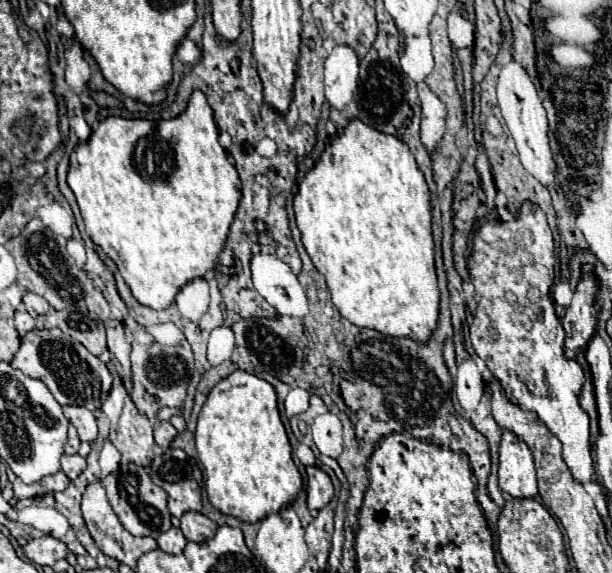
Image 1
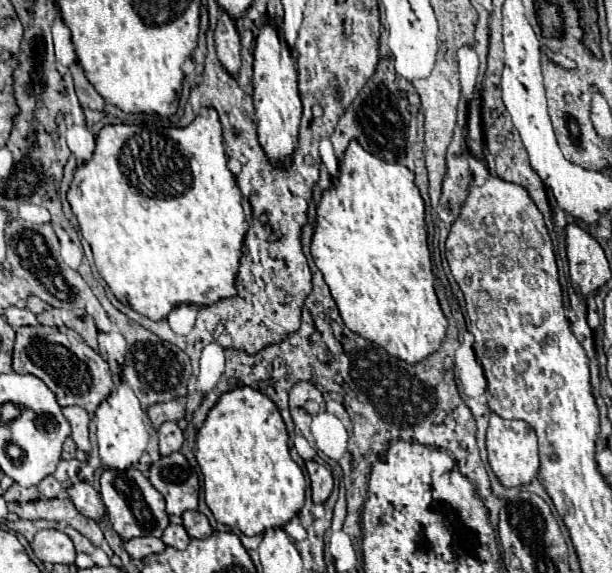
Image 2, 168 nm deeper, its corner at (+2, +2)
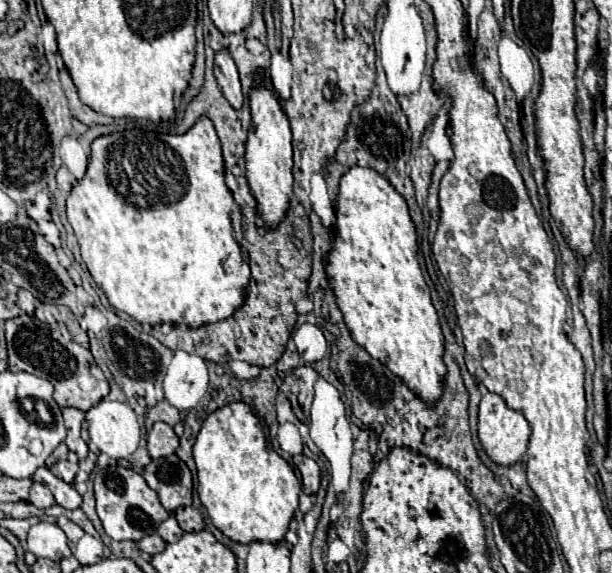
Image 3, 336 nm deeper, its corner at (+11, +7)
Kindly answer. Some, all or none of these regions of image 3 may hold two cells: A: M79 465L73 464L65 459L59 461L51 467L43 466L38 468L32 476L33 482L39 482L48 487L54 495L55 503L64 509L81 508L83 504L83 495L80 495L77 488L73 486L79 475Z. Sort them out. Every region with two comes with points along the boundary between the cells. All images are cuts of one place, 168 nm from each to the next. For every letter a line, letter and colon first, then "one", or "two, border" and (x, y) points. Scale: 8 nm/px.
A: two, border (49, 467), (55, 475), (72, 483)

